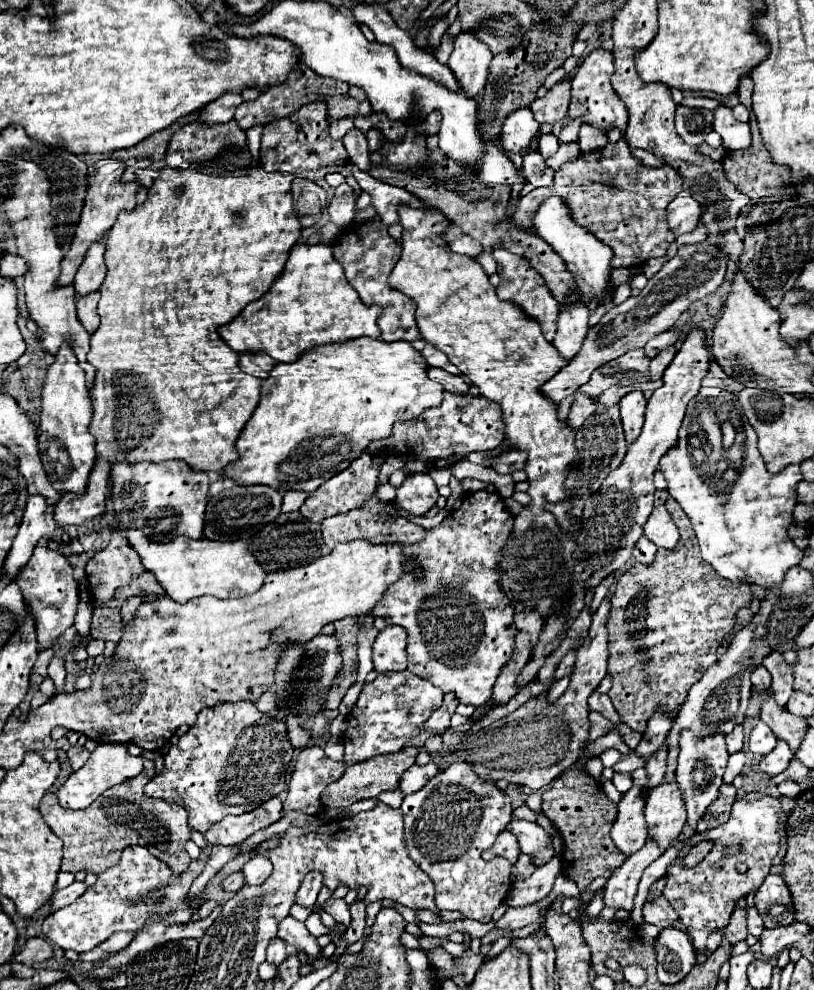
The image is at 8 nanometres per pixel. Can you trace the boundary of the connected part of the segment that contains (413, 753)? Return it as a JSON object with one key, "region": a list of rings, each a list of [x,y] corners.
{"region":[[[407,746],[407,748],[403,748],[401,752],[397,752],[397,754],[393,754],[393,756],[377,756],[377,758],[373,758],[373,760],[347,766],[345,774],[341,776],[343,780],[337,780],[337,782],[329,784],[329,786],[323,790],[323,794],[321,794],[321,804],[327,806],[327,808],[347,808],[347,806],[351,806],[353,802],[367,800],[367,798],[377,798],[381,792],[395,790],[395,788],[399,786],[401,774],[415,764],[417,754],[419,754],[419,750],[417,750],[415,746]]]}

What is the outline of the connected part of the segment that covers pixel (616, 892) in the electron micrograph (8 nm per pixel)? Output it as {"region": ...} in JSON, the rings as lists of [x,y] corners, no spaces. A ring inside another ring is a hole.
{"region":[[[647,840],[645,846],[635,852],[633,856],[627,858],[627,862],[617,868],[617,872],[613,872],[613,876],[607,880],[605,884],[605,904],[607,906],[615,906],[619,910],[633,910],[633,898],[637,894],[637,884],[641,880],[643,870],[657,860],[665,850],[657,848],[655,840]]]}

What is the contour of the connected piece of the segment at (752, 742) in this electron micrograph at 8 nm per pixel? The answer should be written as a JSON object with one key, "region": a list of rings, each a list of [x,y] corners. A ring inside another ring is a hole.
{"region":[[[759,722],[749,736],[749,750],[757,756],[767,756],[775,748],[775,744],[777,738],[773,736],[773,732],[769,732],[769,726]]]}

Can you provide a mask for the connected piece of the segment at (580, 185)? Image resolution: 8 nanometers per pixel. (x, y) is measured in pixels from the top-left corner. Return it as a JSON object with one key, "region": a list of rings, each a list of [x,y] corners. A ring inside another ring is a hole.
{"region":[[[621,138],[617,144],[607,144],[601,150],[593,150],[587,154],[581,154],[577,160],[571,160],[563,164],[555,172],[555,182],[547,188],[535,188],[529,194],[525,194],[519,202],[515,213],[512,216],[513,224],[525,231],[534,233],[532,220],[533,214],[537,212],[539,204],[549,198],[549,196],[559,196],[565,200],[569,206],[569,214],[573,220],[583,226],[587,232],[593,232],[595,238],[599,238],[603,244],[613,248],[613,260],[611,260],[611,270],[615,268],[635,268],[643,266],[649,258],[655,256],[665,256],[669,244],[675,240],[673,232],[669,230],[669,224],[665,220],[665,208],[669,202],[681,192],[681,176],[671,168],[671,166],[661,166],[661,168],[647,168],[643,166],[631,152],[627,142]]]}

